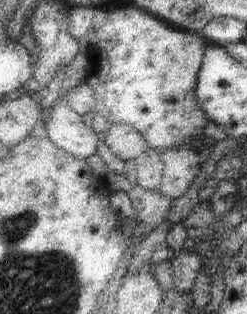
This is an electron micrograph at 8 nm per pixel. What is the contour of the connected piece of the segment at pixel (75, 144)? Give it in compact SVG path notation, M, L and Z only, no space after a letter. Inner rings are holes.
M61 96L57 104L49 110L44 125L49 141L76 158L87 159L91 154L96 154L101 144L99 134L70 109L65 96Z

